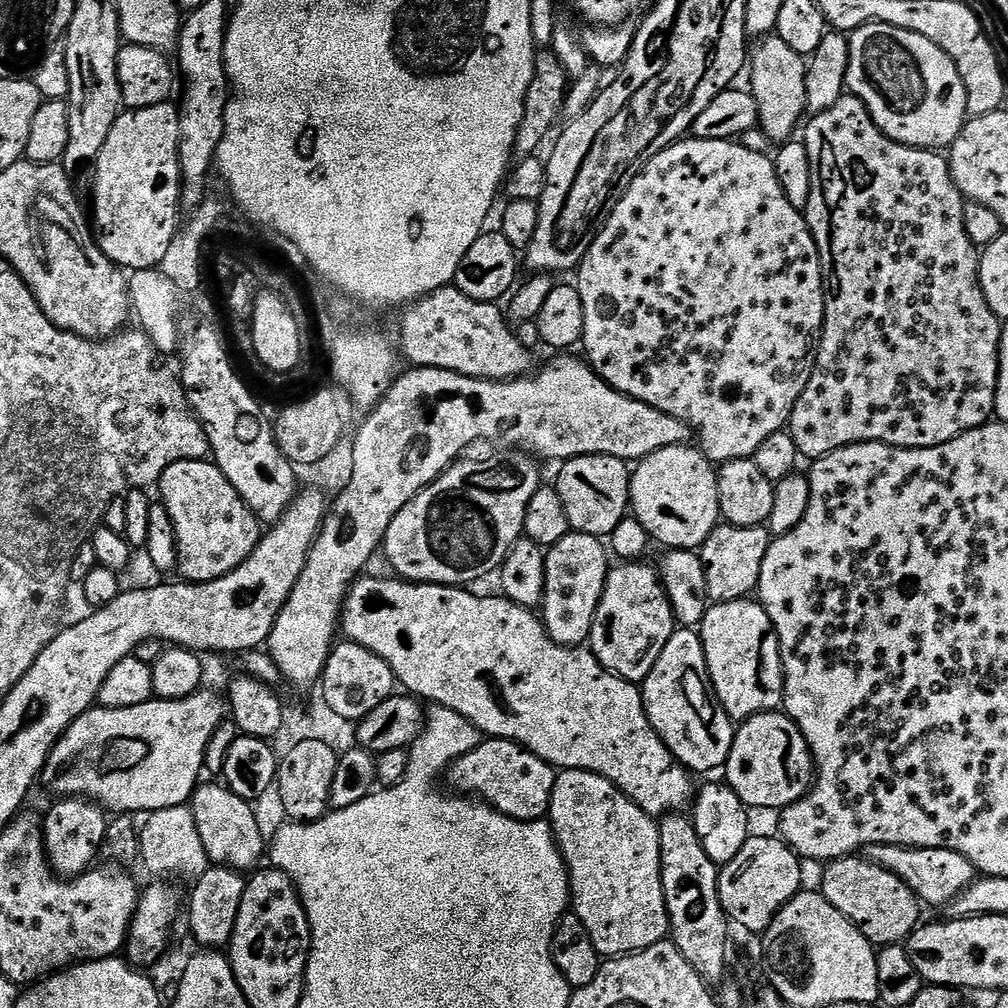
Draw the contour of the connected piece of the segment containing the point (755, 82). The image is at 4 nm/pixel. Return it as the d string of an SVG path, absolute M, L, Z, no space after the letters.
M769 34L759 41L760 49L755 49L750 60L752 85L750 91L756 100L758 128L772 142L787 142L793 139L792 132L801 127L806 116L806 74L808 66L805 57L799 56L782 38Z

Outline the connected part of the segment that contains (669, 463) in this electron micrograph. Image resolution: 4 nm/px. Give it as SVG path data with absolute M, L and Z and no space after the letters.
M688 444L666 446L644 457L635 465L632 472L631 515L642 524L655 543L657 540L658 543L665 544L665 549L699 549L722 520L717 475L717 469L712 461L700 451L699 447Z

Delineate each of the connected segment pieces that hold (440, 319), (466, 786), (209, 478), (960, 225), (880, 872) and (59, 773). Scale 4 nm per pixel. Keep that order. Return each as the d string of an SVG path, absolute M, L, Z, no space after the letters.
M455 286L440 288L407 305L401 311L404 313L400 316L399 351L403 359L405 356L409 360L409 365L418 368L441 368L479 380L514 380L527 376L534 368L532 365L533 349L526 347L521 342L500 307L501 305L496 302L470 298L462 294L462 290L458 290Z
M495 738L481 739L480 745L460 757L447 773L446 780L453 784L453 789L468 794L473 788L475 795L485 804L491 804L504 816L515 820L543 820L547 817L548 807L552 805L554 782L558 772L552 765L542 758L535 756L529 748L523 748L512 740L498 740Z
M207 459L174 462L161 474L159 488L159 499L167 506L176 531L176 546L180 549L178 572L185 581L205 584L222 578L246 562L260 544L261 521L252 515L215 463Z
M851 94L841 96L838 102L834 102L834 106L830 106L828 110L815 113L811 119L809 119L802 128L802 139L806 146L806 154L810 154L810 170L812 171L810 202L806 209L806 219L808 221L808 228L812 232L814 242L818 246L820 265L824 271L824 329L820 335L820 347L816 353L816 369L812 372L812 377L806 386L806 390L802 390L802 398L798 398L798 402L792 411L790 431L794 438L794 446L799 450L801 457L807 458L807 456L809 456L809 461L815 462L821 460L824 456L830 455L834 450L845 448L851 444L889 444L895 448L929 448L930 446L942 446L946 442L958 438L963 432L969 432L970 430L980 428L984 424L989 423L989 421L993 419L996 410L996 387L998 386L998 376L1000 374L1000 330L1002 321L996 317L994 310L990 310L990 306L986 302L986 294L982 294L982 286L980 285L980 252L976 244L970 242L970 234L966 234L966 218L964 217L966 197L961 194L958 190L958 186L954 182L949 157L936 150L912 148L909 144L900 144L896 140L891 140L889 136L873 122L872 116L866 110L866 106L863 102L860 101L857 96Z
M860 858L833 860L825 867L828 869L824 872L822 894L828 899L830 906L834 906L834 910L846 914L846 918L850 918L854 926L858 926L860 933L873 946L907 941L922 920L922 905L914 890L910 890L910 886L906 886L906 882L902 882L902 878L898 878L890 870L864 858L856 859Z
M201 690L195 692L193 696L187 696L181 700L162 700L153 698L142 702L138 706L126 706L125 708L106 708L103 706L93 706L87 712L83 712L70 727L64 731L64 735L52 748L52 753L48 756L48 763L44 765L42 773L43 779L52 783L52 788L60 798L89 798L97 802L100 806L112 814L151 814L153 812L166 812L174 806L185 806L191 801L192 793L196 791L201 783L200 772L205 771L204 755L210 746L210 738L226 723L230 716L230 707L227 699L216 692Z

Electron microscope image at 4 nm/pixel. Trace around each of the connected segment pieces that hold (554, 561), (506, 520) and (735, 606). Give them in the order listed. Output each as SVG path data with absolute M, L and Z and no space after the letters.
M571 531L562 542L547 549L546 586L542 619L544 627L557 644L565 646L584 646L589 643L592 627L596 622L596 612L600 600L604 597L604 587L610 571L609 549L605 541L598 536Z
M516 454L505 460L461 459L441 474L433 484L422 489L390 522L382 545L382 556L392 563L397 577L418 584L472 586L475 580L497 571L509 550L524 536L530 498L542 486L541 465L531 455Z
M752 598L716 602L698 628L706 650L712 690L733 722L743 722L763 712L775 712L784 702L784 667L778 634L764 605Z

